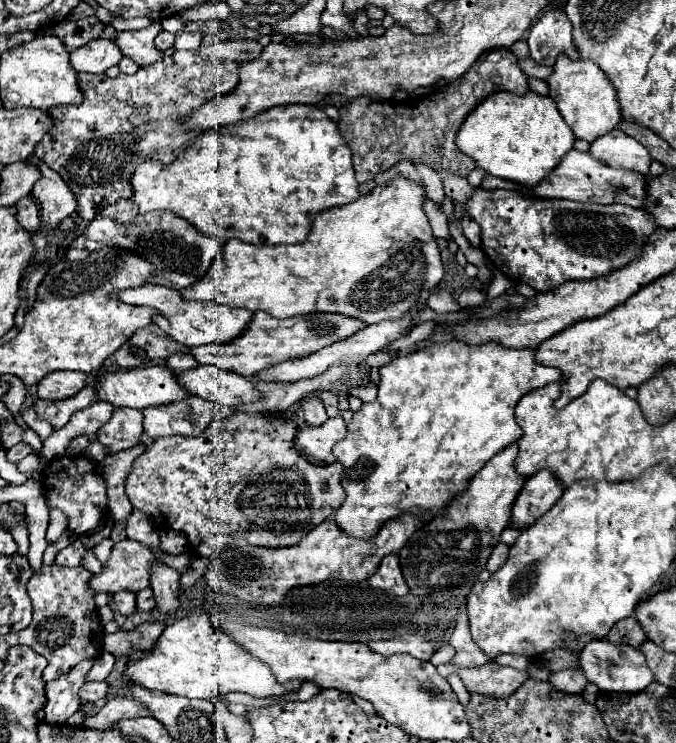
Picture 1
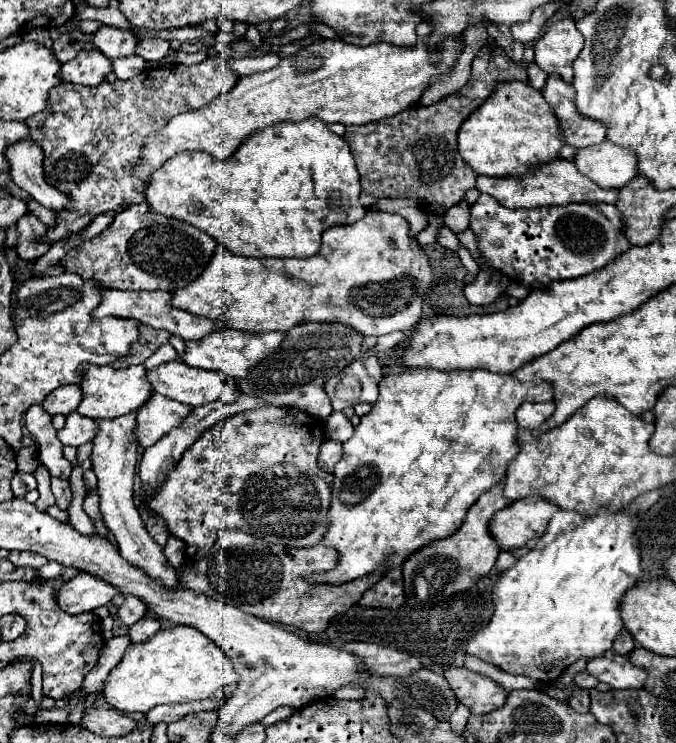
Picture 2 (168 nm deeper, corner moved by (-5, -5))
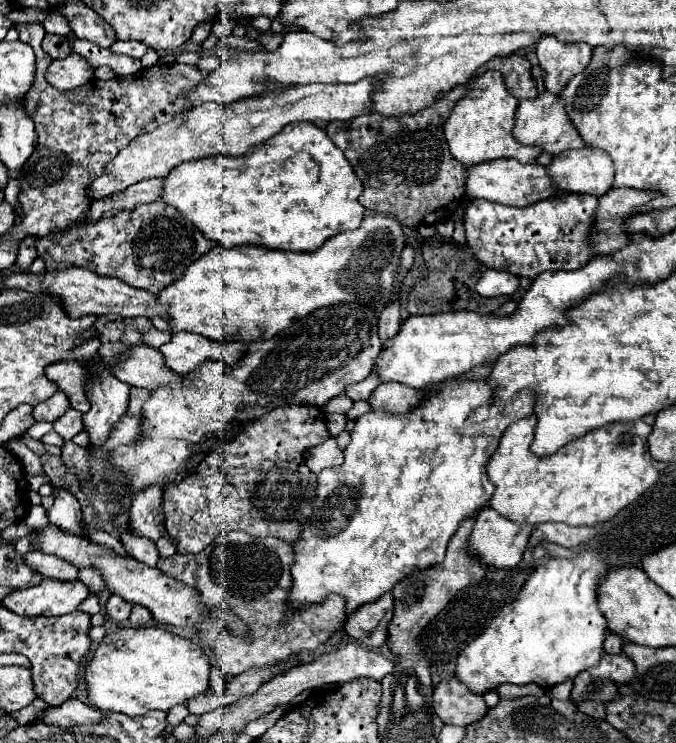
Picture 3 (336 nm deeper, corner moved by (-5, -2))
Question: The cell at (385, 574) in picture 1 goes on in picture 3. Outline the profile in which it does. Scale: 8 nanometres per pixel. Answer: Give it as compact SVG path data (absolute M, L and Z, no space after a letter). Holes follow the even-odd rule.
M386 592L376 602L358 606L344 624L344 630L370 648L378 648L388 638L388 624L392 620L394 596Z

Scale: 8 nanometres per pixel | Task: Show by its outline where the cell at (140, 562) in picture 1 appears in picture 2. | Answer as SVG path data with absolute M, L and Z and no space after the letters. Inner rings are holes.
M78 573L74 579L62 583L62 587L56 591L56 603L60 603L60 609L66 613L78 615L110 603L114 595L118 595L118 591L108 587L108 583L102 579L88 573Z

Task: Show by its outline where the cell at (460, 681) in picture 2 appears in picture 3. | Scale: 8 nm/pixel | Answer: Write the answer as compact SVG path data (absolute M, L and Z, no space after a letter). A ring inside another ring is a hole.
M452 676L434 688L434 710L446 724L468 726L480 720L488 706L482 694L470 692L458 676Z

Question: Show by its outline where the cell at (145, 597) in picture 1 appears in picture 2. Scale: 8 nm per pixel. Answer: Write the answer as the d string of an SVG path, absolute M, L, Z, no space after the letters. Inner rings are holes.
M126 595L124 597L124 603L118 607L118 619L124 623L124 625L134 625L138 619L142 619L146 615L146 607L140 599L132 597L132 595Z

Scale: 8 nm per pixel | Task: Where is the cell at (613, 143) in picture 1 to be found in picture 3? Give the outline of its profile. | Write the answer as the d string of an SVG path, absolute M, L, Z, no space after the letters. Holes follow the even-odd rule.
M602 148L562 152L548 164L548 170L560 188L578 194L602 196L614 182L612 158Z

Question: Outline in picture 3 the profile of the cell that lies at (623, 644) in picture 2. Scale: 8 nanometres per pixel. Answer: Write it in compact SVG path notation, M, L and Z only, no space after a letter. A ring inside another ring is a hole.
M608 634L604 640L604 652L608 652L608 654L620 654L622 646L624 646L624 640L616 634Z

